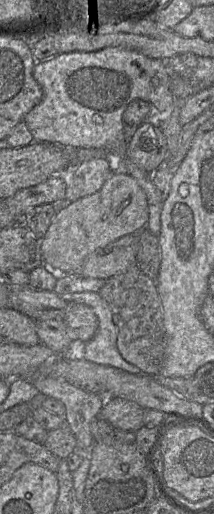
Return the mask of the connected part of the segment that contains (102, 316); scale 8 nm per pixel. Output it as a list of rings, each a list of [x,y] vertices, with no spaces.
[[[79,292],[61,296],[67,302],[89,306],[98,320],[95,335],[75,354],[90,362],[114,367],[131,374],[143,374],[135,365],[123,359],[116,346],[117,326],[113,322],[113,315],[106,301],[98,292]]]

